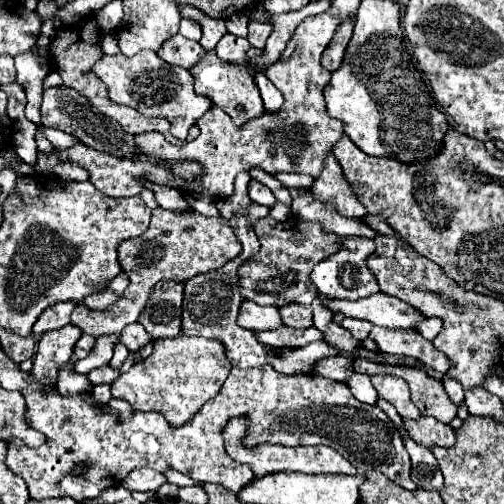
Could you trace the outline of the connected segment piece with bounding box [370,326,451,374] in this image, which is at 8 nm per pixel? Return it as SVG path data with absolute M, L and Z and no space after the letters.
M374 326L370 338L378 344L384 353L398 354L398 356L412 356L422 364L434 368L442 374L448 372L451 363L446 354L436 350L432 342L426 340L420 333L413 330L386 330Z

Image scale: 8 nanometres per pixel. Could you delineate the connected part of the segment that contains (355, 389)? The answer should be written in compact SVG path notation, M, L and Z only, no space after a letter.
M354 374L346 380L350 392L360 400L360 402L366 402L366 404L376 404L378 400L378 394L370 382L370 378L366 374Z

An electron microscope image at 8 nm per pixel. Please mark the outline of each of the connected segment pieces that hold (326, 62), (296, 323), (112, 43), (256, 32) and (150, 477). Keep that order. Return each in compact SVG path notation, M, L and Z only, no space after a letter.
M348 18L346 22L342 22L342 26L338 26L332 42L328 44L328 48L322 54L322 66L326 70L332 72L332 70L340 68L342 58L344 58L344 50L350 42L350 36L352 36L352 28L354 28L354 18Z
M288 304L278 308L282 312L282 322L290 328L310 328L312 326L312 310L310 306Z
M106 32L104 38L100 38L100 48L102 48L104 54L116 54L118 52L118 44L116 44L114 32Z
M250 20L248 26L248 42L252 48L262 48L265 46L268 36L272 34L272 26L270 22L258 22L258 20Z
M134 468L126 480L122 482L122 486L130 492L138 490L138 492L156 492L156 488L160 488L162 484L166 482L166 476L156 472L156 470L150 470L150 468Z

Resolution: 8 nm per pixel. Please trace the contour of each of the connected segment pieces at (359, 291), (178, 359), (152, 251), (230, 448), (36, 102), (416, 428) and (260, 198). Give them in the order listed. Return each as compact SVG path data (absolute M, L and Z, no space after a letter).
M348 236L342 244L342 250L332 254L330 258L318 262L312 270L312 282L316 284L318 292L326 298L346 298L346 300L360 300L366 296L372 296L378 292L378 282L374 274L370 272L366 258L374 252L374 240L372 238L360 238L360 236Z
M178 334L174 338L156 340L152 354L144 362L134 364L126 374L120 374L112 382L112 396L126 400L134 410L162 412L172 426L182 426L204 402L218 394L230 370L232 364L220 342Z
M158 206L152 210L152 222L146 234L138 238L130 238L118 246L118 262L122 272L128 274L130 286L126 288L124 298L120 298L110 310L90 310L82 304L76 304L72 312L72 324L80 326L84 334L94 338L102 334L116 334L122 332L122 326L132 324L138 320L144 302L148 300L152 286L160 280L174 280L186 282L196 274L204 274L210 270L222 268L226 262L234 260L242 252L242 244L238 242L230 222L222 216L206 218L192 208L184 212L170 212Z
M232 418L224 430L224 440L226 440L226 452L232 460L248 464L254 472L254 476L262 474L272 474L272 472L282 472L282 470L294 470L294 472L324 472L324 474L356 474L356 468L342 458L336 450L330 446L298 446L298 448L288 448L288 446L274 446L274 444L262 444L258 448L244 448L240 440L246 436L246 420L242 418Z
M34 50L14 56L16 82L26 92L26 118L40 126L40 104L42 104L42 80L48 74L48 58L40 58Z
M420 416L418 420L404 420L404 426L406 426L410 438L416 444L422 444L426 448L434 448L434 446L450 448L456 442L454 430L448 424L442 424L428 416Z
M251 179L248 184L248 195L252 201L268 207L277 202L270 189L255 179Z

